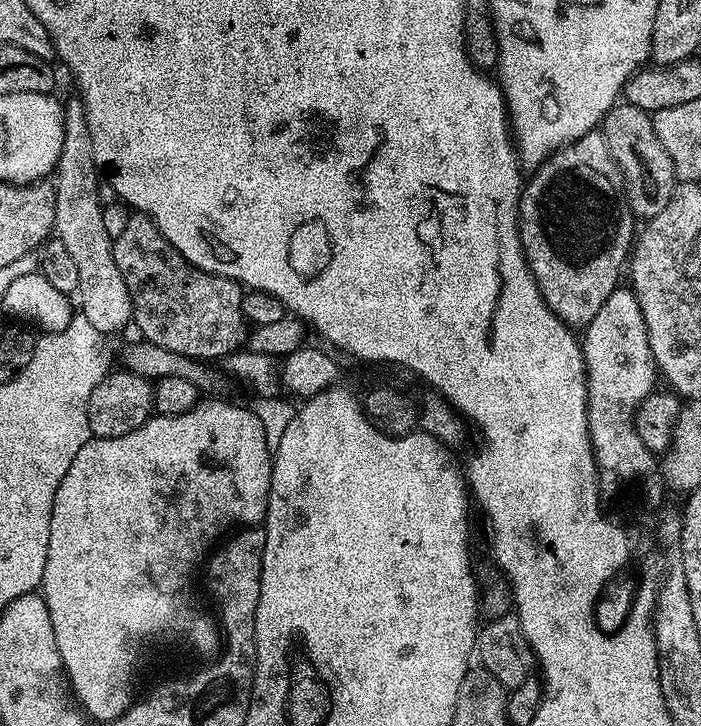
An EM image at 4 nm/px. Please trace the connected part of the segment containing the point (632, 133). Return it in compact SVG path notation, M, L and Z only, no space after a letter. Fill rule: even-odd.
M617 102L605 114L602 131L608 138L608 145L618 162L620 173L624 175L624 189L633 213L640 218L662 214L662 210L666 210L666 202L670 202L674 194L678 181L674 162L670 162L670 154L666 154L666 146L658 142L651 115L633 104Z

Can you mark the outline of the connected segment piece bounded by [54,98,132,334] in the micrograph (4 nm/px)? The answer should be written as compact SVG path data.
M73 98L64 104L64 133L62 134L62 154L56 163L54 173L54 187L56 190L56 213L54 214L54 236L66 246L66 251L72 255L72 259L78 269L78 286L80 291L78 299L79 311L89 320L94 330L111 334L120 332L124 327L129 327L132 319L132 303L130 294L126 290L126 282L118 270L118 262L114 262L112 242L106 234L106 222L104 221L105 205L100 204L100 180L102 184L102 172L94 158L94 146L90 138L90 126L86 126L86 110L84 101Z

